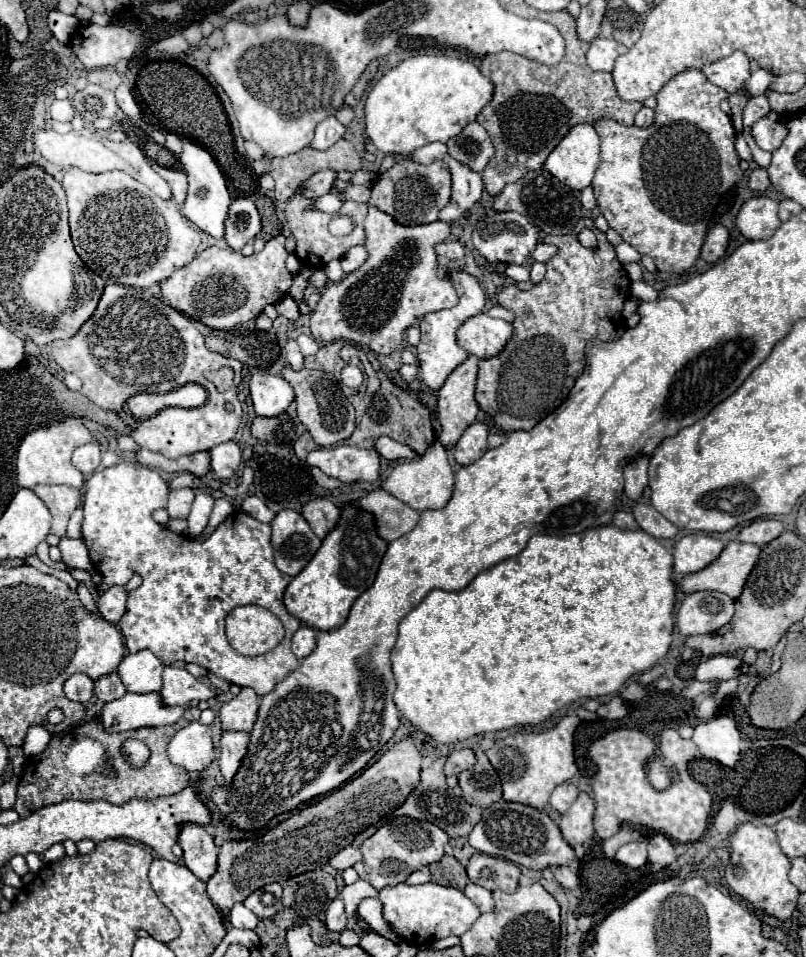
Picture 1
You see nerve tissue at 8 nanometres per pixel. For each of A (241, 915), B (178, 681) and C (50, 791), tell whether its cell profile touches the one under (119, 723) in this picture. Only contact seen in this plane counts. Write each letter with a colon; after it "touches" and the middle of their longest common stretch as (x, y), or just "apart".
A: apart
B: touches (167, 704)
C: touches (139, 728)

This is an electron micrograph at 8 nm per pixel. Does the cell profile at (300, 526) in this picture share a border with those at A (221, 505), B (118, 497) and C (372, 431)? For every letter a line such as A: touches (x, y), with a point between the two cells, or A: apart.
A: apart
B: touches (273, 554)
C: apart

